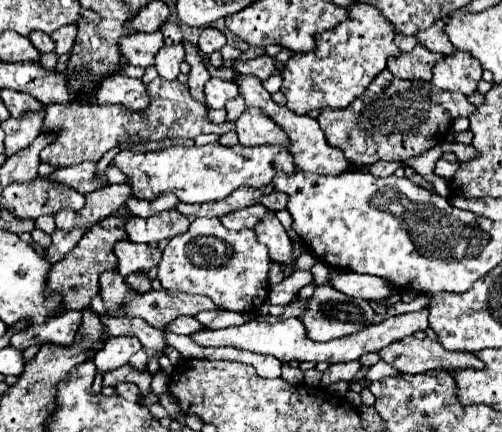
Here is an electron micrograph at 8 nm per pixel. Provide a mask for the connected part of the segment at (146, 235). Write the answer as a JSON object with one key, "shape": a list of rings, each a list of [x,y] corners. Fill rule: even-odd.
{"shape":[[[167,211],[149,219],[131,217],[125,229],[133,243],[159,243],[161,239],[185,233],[189,229],[189,219],[179,211]]]}

